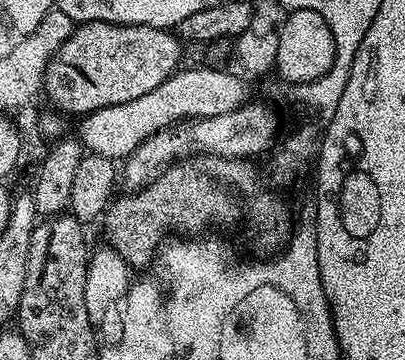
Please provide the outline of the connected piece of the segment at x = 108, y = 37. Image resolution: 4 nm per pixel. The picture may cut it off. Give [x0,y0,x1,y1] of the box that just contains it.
[44,22,182,116]

